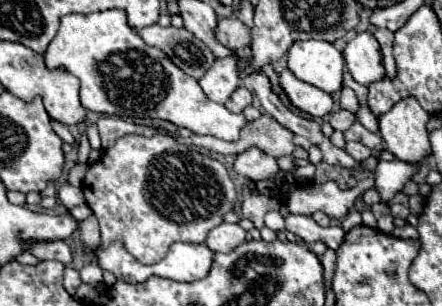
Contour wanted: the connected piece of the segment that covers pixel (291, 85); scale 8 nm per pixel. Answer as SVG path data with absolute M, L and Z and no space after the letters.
M289 69L281 73L281 87L295 107L313 117L325 117L333 109L333 99L329 93L323 93L321 89L315 89L315 85L299 81Z

